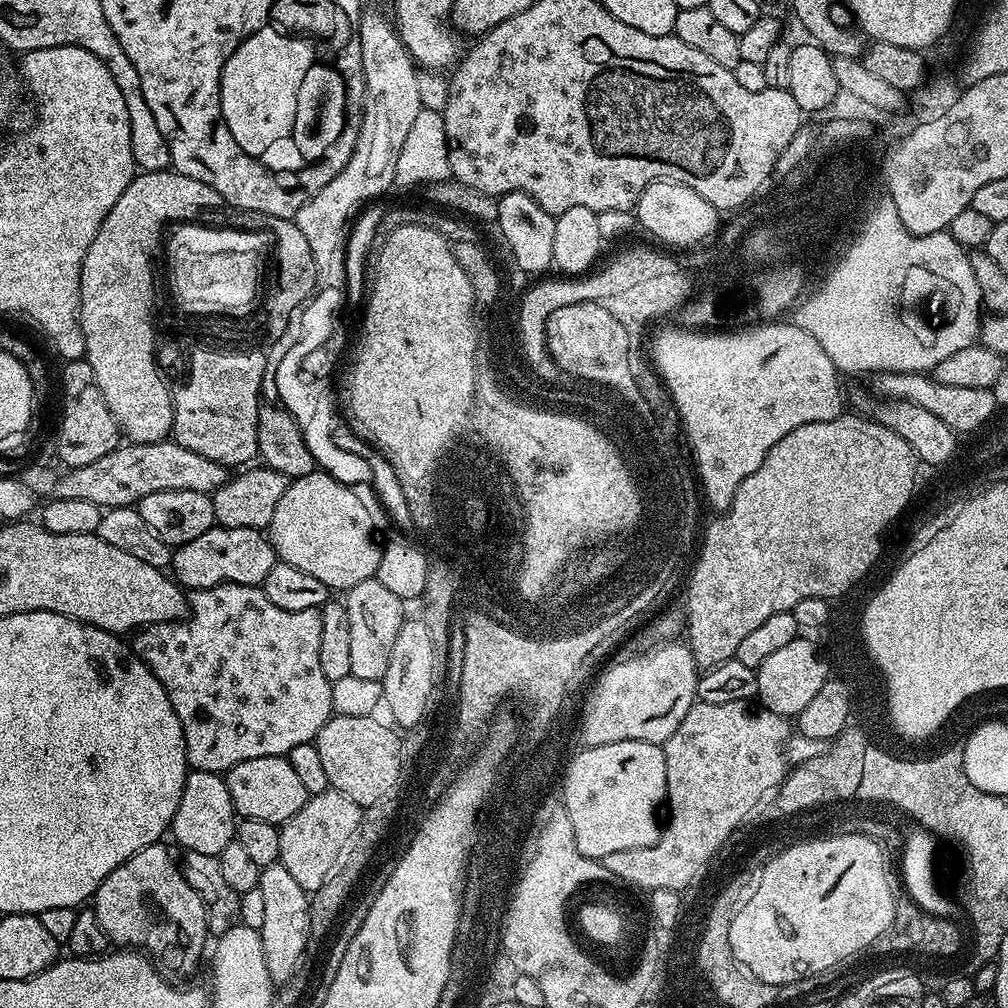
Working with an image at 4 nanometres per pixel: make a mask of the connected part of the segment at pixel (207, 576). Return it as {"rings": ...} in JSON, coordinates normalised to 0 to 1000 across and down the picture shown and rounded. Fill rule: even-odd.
{"rings":[[[212,522],[204,530],[196,530],[192,538],[178,541],[172,547],[169,561],[174,578],[187,585],[207,583],[217,579],[261,580],[264,569],[276,558],[270,537],[257,524],[220,524]]]}

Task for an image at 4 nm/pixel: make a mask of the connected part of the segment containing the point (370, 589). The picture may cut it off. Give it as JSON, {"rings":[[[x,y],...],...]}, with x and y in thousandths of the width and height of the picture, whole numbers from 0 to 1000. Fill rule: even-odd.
{"rings":[[[375,574],[355,577],[355,581],[344,584],[339,598],[343,601],[343,609],[347,609],[347,665],[351,673],[367,673],[380,676],[383,669],[383,657],[387,657],[387,645],[391,645],[391,633],[395,633],[395,625],[401,620],[403,614],[402,596],[395,593],[388,585],[383,585]]]}

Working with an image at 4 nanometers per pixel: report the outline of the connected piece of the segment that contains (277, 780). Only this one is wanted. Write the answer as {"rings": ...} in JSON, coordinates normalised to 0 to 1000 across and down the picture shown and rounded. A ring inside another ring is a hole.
{"rings":[[[285,750],[248,752],[248,756],[236,756],[236,760],[226,763],[224,773],[234,809],[244,813],[256,812],[260,815],[277,819],[296,808],[296,804],[300,804],[307,792],[304,780],[300,780],[300,775],[292,765],[292,760],[288,760]]]}

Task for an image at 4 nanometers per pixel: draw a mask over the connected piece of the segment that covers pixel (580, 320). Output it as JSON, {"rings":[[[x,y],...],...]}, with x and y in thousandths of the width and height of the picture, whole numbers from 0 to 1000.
{"rings":[[[577,300],[559,304],[546,312],[541,330],[544,333],[544,350],[555,365],[562,363],[562,367],[567,367],[567,363],[617,363],[619,367],[621,359],[625,359],[625,335],[620,324],[595,302]]]}

